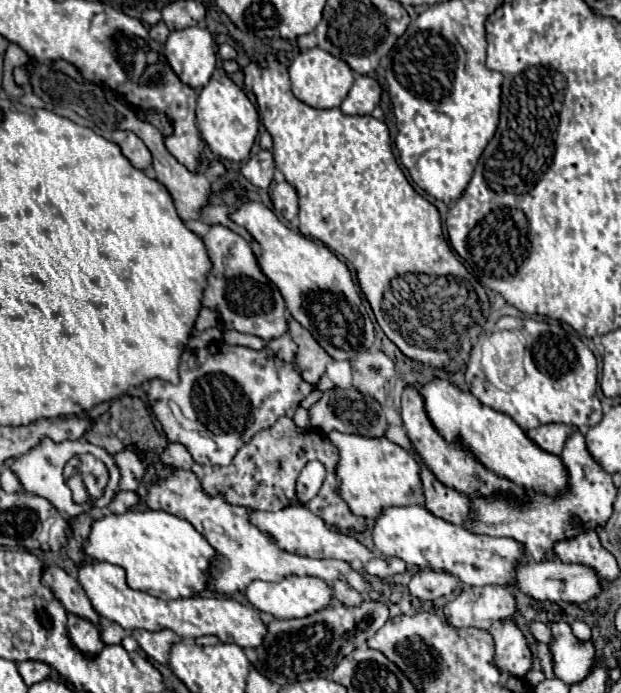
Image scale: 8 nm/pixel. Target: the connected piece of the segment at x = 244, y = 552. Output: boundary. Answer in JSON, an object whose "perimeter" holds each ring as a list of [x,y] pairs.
{"perimeter":[[[173,470],[169,480],[153,484],[145,498],[145,504],[151,510],[165,510],[169,514],[175,514],[191,522],[197,528],[197,532],[201,532],[207,538],[207,542],[217,550],[217,572],[211,572],[211,578],[213,578],[211,590],[217,590],[223,594],[237,592],[237,590],[243,592],[253,580],[279,582],[285,576],[315,576],[329,584],[335,580],[347,580],[361,594],[365,594],[365,590],[369,590],[371,586],[367,576],[351,568],[349,562],[333,560],[333,558],[325,558],[325,560],[303,558],[303,556],[279,550],[275,542],[271,542],[271,538],[267,538],[263,532],[251,526],[247,508],[231,506],[223,500],[223,496],[211,498],[203,494],[195,474],[187,470]]]}

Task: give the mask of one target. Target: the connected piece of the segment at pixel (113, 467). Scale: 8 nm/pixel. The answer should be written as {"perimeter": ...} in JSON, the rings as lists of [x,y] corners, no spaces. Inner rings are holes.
{"perimeter":[[[45,438],[39,446],[35,446],[35,448],[31,448],[27,454],[23,454],[23,456],[19,456],[15,462],[13,462],[13,466],[11,466],[11,470],[17,474],[17,478],[21,480],[21,484],[23,484],[23,488],[27,490],[27,492],[31,492],[31,494],[37,494],[37,496],[41,496],[41,498],[45,498],[45,500],[49,500],[59,512],[63,512],[63,514],[67,514],[69,518],[73,518],[73,516],[79,516],[79,514],[83,514],[83,512],[87,512],[89,508],[95,507],[105,507],[111,500],[113,500],[113,496],[117,494],[117,486],[119,486],[119,478],[121,478],[121,474],[119,474],[119,468],[117,468],[117,464],[115,464],[115,460],[113,460],[113,456],[107,452],[107,450],[103,450],[103,448],[99,448],[99,446],[93,446],[93,444],[89,444],[87,440],[65,440],[65,442],[53,442],[53,440],[49,440],[49,438]],[[73,452],[91,452],[91,454],[95,454],[95,456],[99,456],[99,458],[103,458],[103,462],[105,462],[105,466],[109,468],[109,482],[104,490],[104,494],[101,498],[96,500],[96,503],[91,502],[91,504],[75,504],[72,499],[71,490],[69,490],[69,486],[65,484],[65,480],[63,480],[63,466],[73,458]]]}

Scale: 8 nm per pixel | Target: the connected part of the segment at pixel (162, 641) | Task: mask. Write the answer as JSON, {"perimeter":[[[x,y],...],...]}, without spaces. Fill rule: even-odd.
{"perimeter":[[[163,628],[163,630],[157,630],[157,632],[149,632],[149,630],[133,630],[131,636],[139,642],[141,650],[157,660],[159,664],[167,664],[167,654],[169,654],[169,648],[171,648],[171,642],[179,642],[181,638],[171,632],[169,628]]]}

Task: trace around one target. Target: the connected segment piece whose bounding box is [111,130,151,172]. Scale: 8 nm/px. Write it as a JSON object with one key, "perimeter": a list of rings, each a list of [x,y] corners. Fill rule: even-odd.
{"perimeter":[[[115,130],[113,136],[111,136],[111,140],[121,146],[123,154],[131,160],[131,164],[135,168],[145,170],[145,172],[151,170],[151,152],[149,152],[149,148],[143,144],[143,140],[137,134]]]}

